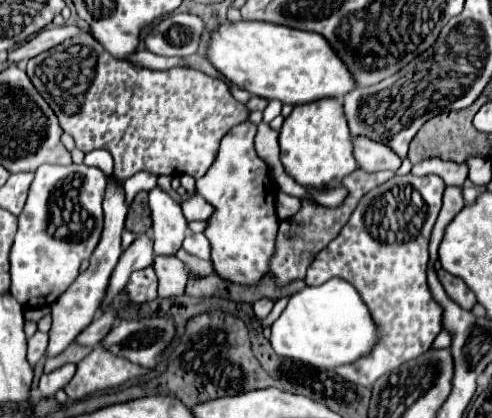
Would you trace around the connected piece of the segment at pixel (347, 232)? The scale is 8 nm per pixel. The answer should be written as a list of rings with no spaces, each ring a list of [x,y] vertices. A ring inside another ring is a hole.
[[[414,174],[390,178],[360,200],[342,232],[318,252],[308,266],[304,280],[308,286],[320,286],[334,276],[350,282],[368,306],[378,328],[378,342],[370,354],[352,364],[334,368],[344,380],[372,386],[380,376],[428,352],[430,344],[440,334],[440,306],[432,300],[426,270],[428,242],[442,208],[444,188],[444,180],[434,174],[422,178]]]

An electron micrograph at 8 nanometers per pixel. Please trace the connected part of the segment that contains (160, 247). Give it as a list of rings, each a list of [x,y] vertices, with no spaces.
[[[150,190],[150,210],[152,210],[152,234],[154,234],[154,254],[174,256],[188,230],[182,208],[164,190]]]

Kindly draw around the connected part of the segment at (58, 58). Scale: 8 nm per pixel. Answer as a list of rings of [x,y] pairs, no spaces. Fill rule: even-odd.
[[[78,34],[74,40],[64,40],[60,46],[56,48],[50,48],[48,52],[42,52],[40,56],[34,56],[30,62],[28,62],[28,76],[32,80],[32,84],[36,86],[36,90],[44,96],[44,100],[50,104],[50,108],[56,112],[58,120],[60,120],[60,128],[64,132],[68,132],[74,142],[76,142],[76,148],[82,150],[84,154],[92,152],[92,150],[108,150],[114,158],[114,176],[118,176],[120,180],[126,180],[130,178],[132,174],[140,172],[140,170],[146,170],[146,172],[152,172],[152,174],[188,174],[192,178],[200,178],[208,172],[208,168],[212,166],[212,162],[216,160],[216,154],[218,154],[218,148],[220,148],[220,140],[232,130],[232,126],[238,126],[242,124],[244,120],[248,120],[248,108],[244,104],[240,104],[232,94],[230,90],[226,88],[226,82],[220,80],[220,78],[210,78],[198,70],[192,70],[192,68],[170,68],[170,70],[164,70],[164,72],[146,72],[142,68],[132,68],[128,62],[122,62],[118,58],[114,58],[110,52],[104,50],[104,46],[94,40],[90,34]]]

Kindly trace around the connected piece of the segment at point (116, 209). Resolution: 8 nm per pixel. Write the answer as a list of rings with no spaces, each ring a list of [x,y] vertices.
[[[110,176],[106,196],[104,196],[104,230],[102,230],[102,238],[100,238],[96,250],[90,256],[90,266],[88,266],[88,270],[80,272],[80,276],[70,284],[70,288],[56,300],[56,304],[52,304],[52,328],[50,328],[50,342],[48,342],[48,350],[46,350],[48,356],[56,356],[62,350],[66,350],[74,342],[74,338],[94,320],[96,312],[100,310],[104,296],[106,296],[108,280],[110,280],[112,270],[116,268],[118,258],[122,254],[120,236],[124,230],[126,212],[128,212],[128,208],[124,202],[124,190],[116,182],[116,178]]]

